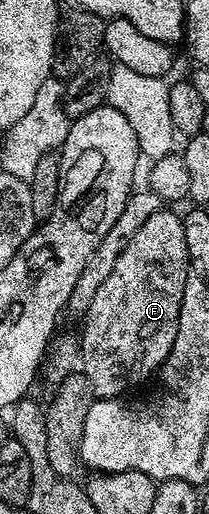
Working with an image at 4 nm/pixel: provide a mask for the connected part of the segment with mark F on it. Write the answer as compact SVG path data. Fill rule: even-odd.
M161 209L157 213L147 216L145 225L141 225L141 229L137 229L137 233L133 233L133 237L129 241L129 245L125 245L125 249L117 257L117 265L113 265L113 273L109 273L109 277L105 277L105 285L101 285L101 289L97 289L97 293L93 293L93 301L89 305L89 309L82 316L83 335L81 334L81 374L89 381L92 396L101 399L114 399L122 396L123 391L127 391L130 387L135 387L138 383L143 383L151 374L158 372L163 366L163 362L169 357L169 353L173 349L173 341L177 341L177 325L179 324L179 314L181 313L181 301L185 293L185 281L187 280L187 238L185 237L185 229L183 228L183 220L177 214Z

